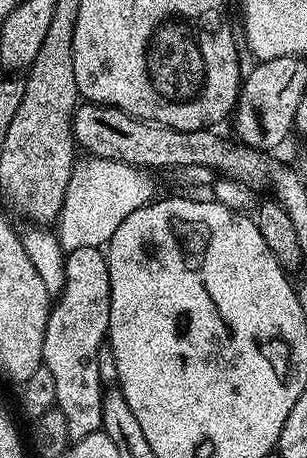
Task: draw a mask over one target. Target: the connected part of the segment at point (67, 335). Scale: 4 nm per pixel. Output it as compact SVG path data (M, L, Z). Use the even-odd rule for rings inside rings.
M75 247L68 250L65 258L65 286L60 297L52 302L49 311L41 359L43 365L50 368L51 373L55 375L56 408L61 409L67 419L67 435L70 442L79 441L102 428L105 393L99 379L97 362L99 349L107 341L110 311L111 279L108 256L98 247Z

